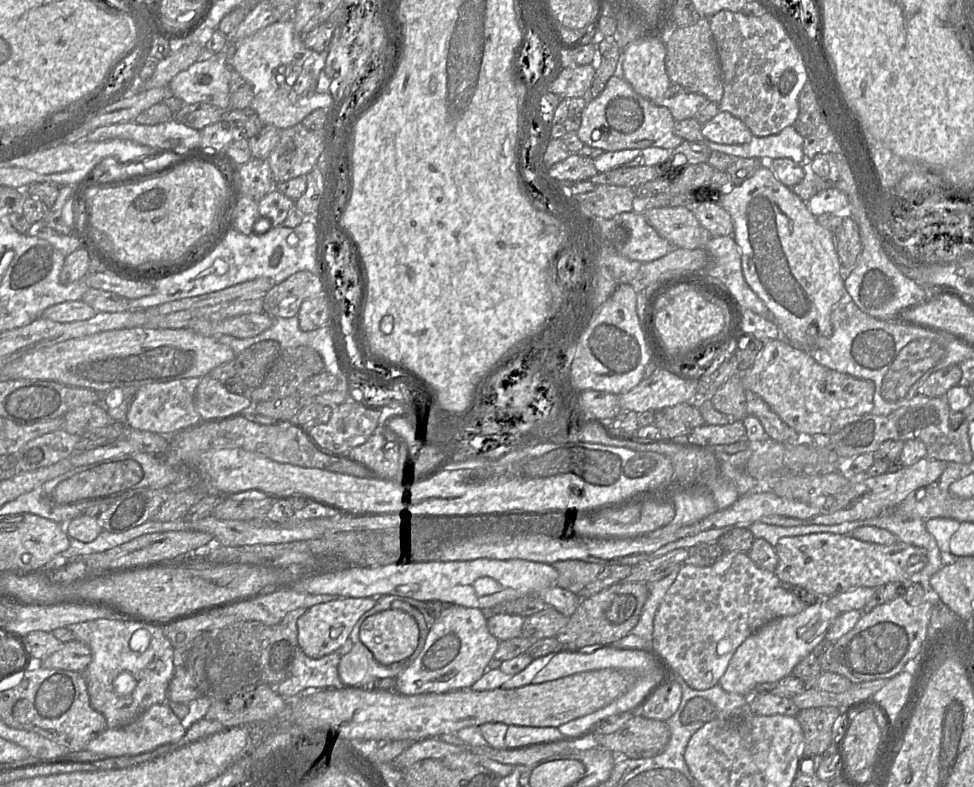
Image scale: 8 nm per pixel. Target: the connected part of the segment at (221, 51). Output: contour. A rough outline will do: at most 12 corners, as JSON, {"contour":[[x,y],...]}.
{"contour":[[214,29],[208,51],[169,83],[185,104],[230,109],[228,37]]}

